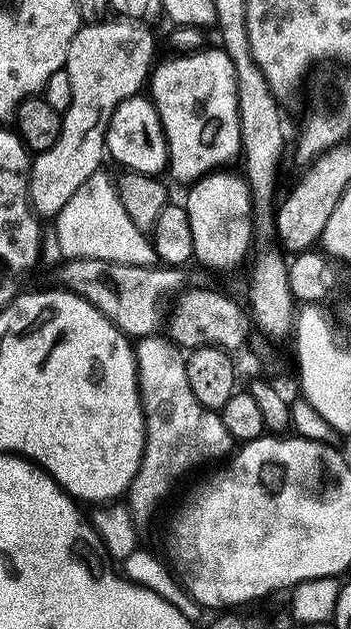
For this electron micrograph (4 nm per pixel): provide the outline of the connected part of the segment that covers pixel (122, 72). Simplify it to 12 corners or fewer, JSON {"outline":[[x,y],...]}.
{"outline":[[86,24],[66,55],[71,107],[30,166],[45,221],[107,159],[123,101],[150,80],[150,28]]}

